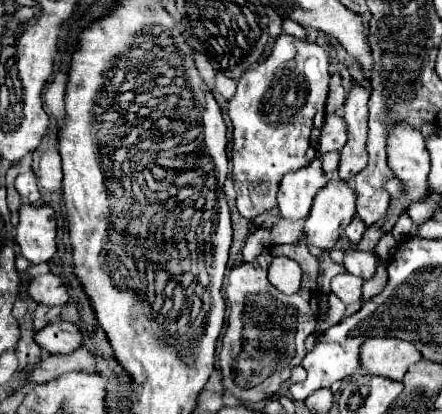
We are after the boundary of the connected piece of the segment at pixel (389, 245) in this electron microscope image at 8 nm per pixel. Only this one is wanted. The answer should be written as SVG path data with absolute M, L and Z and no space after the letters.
M386 232L386 234L380 238L380 242L378 242L378 246L376 246L376 252L380 254L380 258L382 258L384 262L388 262L388 260L392 258L392 252L396 250L396 246L398 246L398 242L396 242L396 238L392 236L392 232Z

